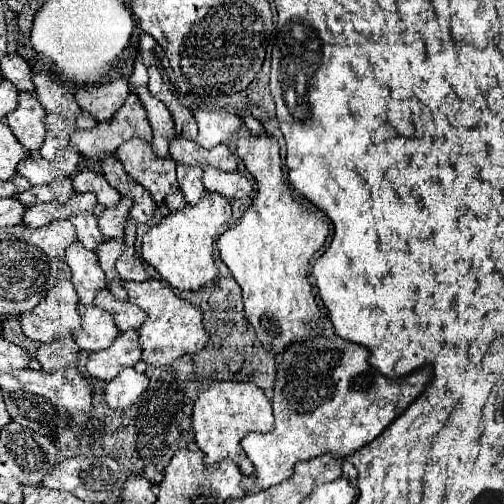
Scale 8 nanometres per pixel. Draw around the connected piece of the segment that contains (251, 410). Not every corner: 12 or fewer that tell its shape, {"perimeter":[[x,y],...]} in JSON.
{"perimeter":[[221,381],[195,401],[207,465],[231,459],[249,477],[241,439],[273,431],[251,381]]}

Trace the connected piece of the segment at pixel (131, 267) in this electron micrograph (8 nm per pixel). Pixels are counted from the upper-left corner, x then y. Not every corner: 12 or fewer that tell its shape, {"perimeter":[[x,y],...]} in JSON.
{"perimeter":[[135,223],[125,227],[125,251],[117,259],[123,281],[147,281],[135,251]]}

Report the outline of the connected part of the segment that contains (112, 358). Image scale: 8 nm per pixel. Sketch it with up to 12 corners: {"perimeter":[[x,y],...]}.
{"perimeter":[[137,331],[121,333],[87,359],[95,379],[115,379],[141,361]]}

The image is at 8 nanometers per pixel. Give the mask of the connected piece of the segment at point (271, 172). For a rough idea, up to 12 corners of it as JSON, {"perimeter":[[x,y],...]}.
{"perimeter":[[269,135],[237,141],[259,195],[219,253],[265,349],[333,337],[309,261],[327,225]]}

